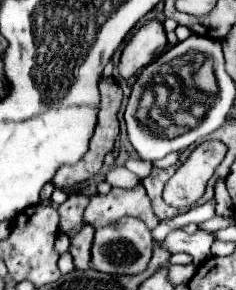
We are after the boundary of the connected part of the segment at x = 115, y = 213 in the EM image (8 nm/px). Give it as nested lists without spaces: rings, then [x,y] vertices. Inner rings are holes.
[[[138,183],[132,189],[118,189],[114,187],[108,195],[94,195],[84,211],[84,221],[92,227],[104,227],[112,225],[120,217],[132,215],[142,219],[148,229],[154,229],[158,225],[158,217],[152,213],[150,197],[146,195],[146,189],[142,183]]]

